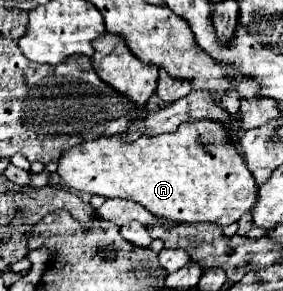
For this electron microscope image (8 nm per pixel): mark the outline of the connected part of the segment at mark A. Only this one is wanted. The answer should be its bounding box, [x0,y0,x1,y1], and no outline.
[58,120,258,226]

